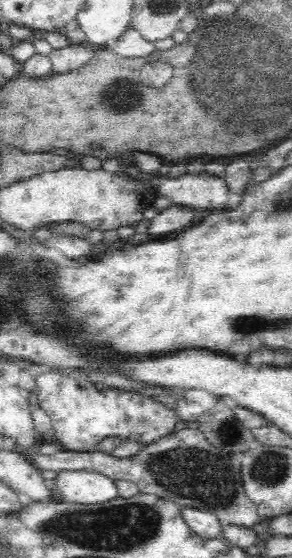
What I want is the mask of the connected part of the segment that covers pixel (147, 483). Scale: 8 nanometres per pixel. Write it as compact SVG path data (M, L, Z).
M187 427L179 431L174 431L169 435L153 443L147 444L141 451L128 458L115 457L112 453L106 454L102 451L93 450L90 452L69 451L62 449L53 455L43 455L37 449L24 453L33 467L42 471L79 471L79 469L92 469L115 480L125 480L136 483L141 494L155 495L164 500L171 500L180 507L197 508L199 511L210 511L214 513L220 521L222 527L241 526L251 528L261 522L261 516L257 511L257 506L249 500L245 493L241 481L241 462L238 454L229 453L219 448L211 446L204 434L196 427Z

